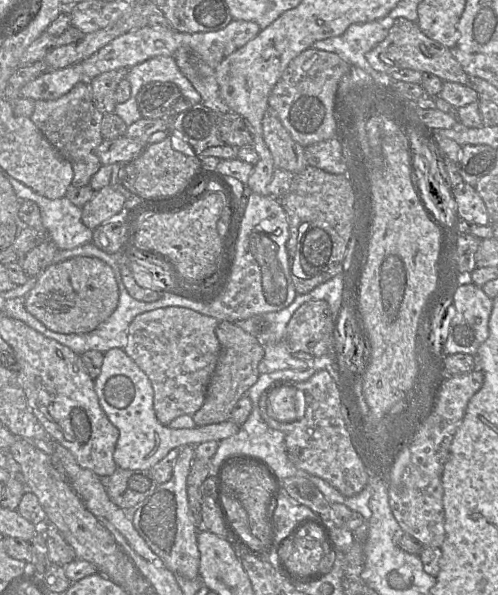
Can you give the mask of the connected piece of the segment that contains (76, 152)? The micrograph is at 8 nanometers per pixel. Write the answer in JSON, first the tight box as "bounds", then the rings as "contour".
{"bounds":[31,80,103,185],"contour":[[[87,80],[76,84],[68,93],[55,100],[36,100],[31,121],[45,138],[66,158],[73,168],[71,185],[88,185],[91,177],[102,166],[97,148],[102,143],[101,122],[103,113],[95,106]]]}

